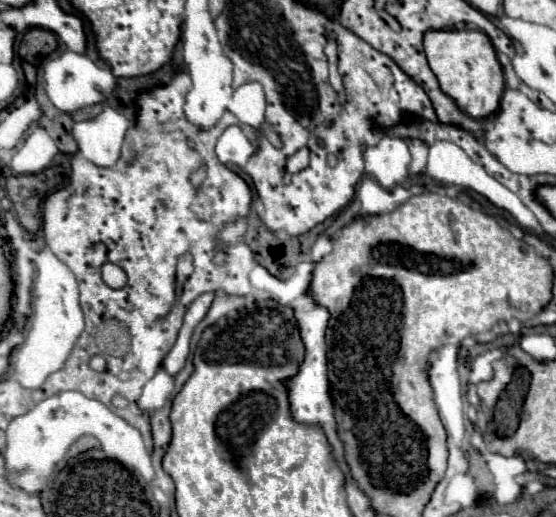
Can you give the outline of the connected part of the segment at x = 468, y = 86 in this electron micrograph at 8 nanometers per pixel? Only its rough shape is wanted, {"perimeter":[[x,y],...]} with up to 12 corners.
{"perimeter":[[428,31],[442,93],[468,117],[498,111],[504,73],[482,31]]}

